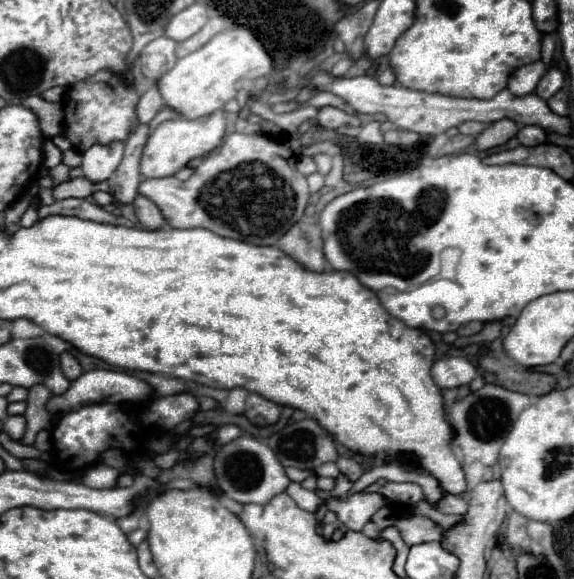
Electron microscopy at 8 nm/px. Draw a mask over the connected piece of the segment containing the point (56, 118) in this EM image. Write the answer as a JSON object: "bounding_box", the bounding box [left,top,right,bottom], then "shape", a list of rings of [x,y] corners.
{"bounding_box":[21,96,63,138],"shape":[[[41,96],[23,98],[21,104],[31,108],[37,114],[45,138],[53,138],[53,136],[61,134],[61,130],[63,130],[63,110],[61,110],[61,104],[51,104],[47,100],[43,100]]]}

